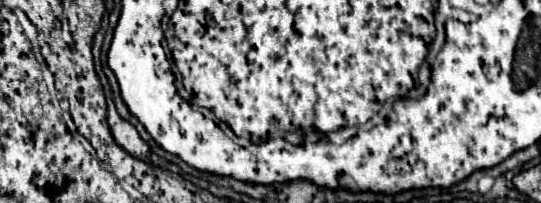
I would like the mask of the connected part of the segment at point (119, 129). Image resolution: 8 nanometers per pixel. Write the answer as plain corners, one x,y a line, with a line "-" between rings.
108,96
108,126
110,126
110,132
112,132
114,140
116,140
116,144
122,150
126,150
130,156
136,156
136,158
140,158
144,162
150,160
150,148
148,148
148,144
138,136
136,128
130,122
126,122
126,120
122,120
118,116
118,112
116,112
114,102
112,102
110,96

